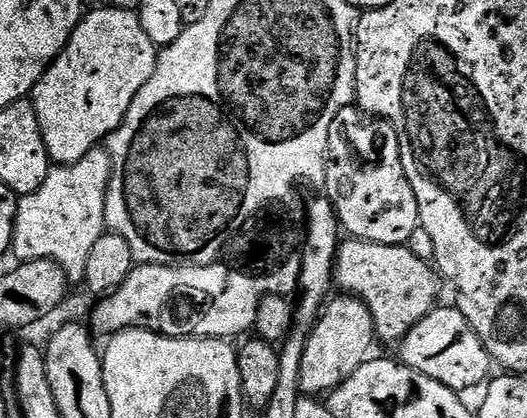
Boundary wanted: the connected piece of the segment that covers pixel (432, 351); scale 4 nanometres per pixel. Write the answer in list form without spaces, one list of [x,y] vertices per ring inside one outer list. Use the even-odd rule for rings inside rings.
[[[436,305],[434,310],[430,310],[425,320],[418,322],[398,343],[398,361],[456,392],[471,390],[479,385],[482,387],[492,373],[493,359],[463,313],[454,305],[443,305]]]

